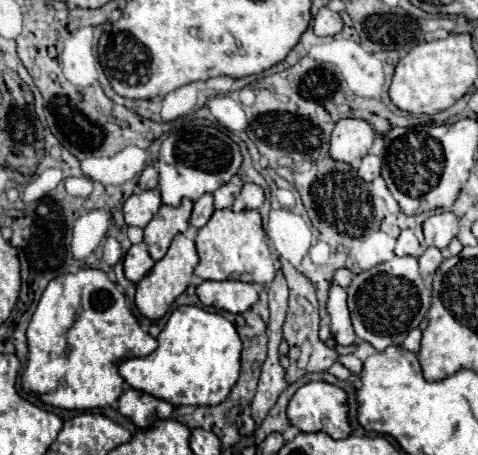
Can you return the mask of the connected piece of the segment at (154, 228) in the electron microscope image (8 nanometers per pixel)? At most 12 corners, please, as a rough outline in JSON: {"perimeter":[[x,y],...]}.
{"perimeter":[[193,202],[163,204],[145,226],[145,244],[161,260],[173,236],[189,228]]}

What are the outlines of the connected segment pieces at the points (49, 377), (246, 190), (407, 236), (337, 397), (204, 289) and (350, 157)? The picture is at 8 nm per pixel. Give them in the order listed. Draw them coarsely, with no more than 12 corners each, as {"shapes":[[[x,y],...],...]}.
{"shapes":[[[103,270],[47,284],[27,328],[23,390],[115,404],[117,370],[157,340]],[[245,184],[235,198],[233,212],[261,208],[265,192],[257,184]],[[413,230],[401,232],[395,246],[397,256],[423,254]],[[329,382],[301,386],[287,416],[301,432],[347,438],[349,396]],[[205,280],[197,296],[205,306],[241,314],[257,290],[239,280]],[[343,118],[331,134],[331,158],[361,160],[375,140],[371,124]]]}

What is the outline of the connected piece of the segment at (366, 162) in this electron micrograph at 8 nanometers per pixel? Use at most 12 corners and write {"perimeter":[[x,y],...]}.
{"perimeter":[[367,154],[359,176],[371,182],[381,172],[381,158]]}

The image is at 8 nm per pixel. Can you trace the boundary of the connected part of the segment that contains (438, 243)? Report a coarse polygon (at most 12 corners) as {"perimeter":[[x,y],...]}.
{"perimeter":[[453,212],[423,222],[425,246],[447,248],[457,236],[459,218]]}

